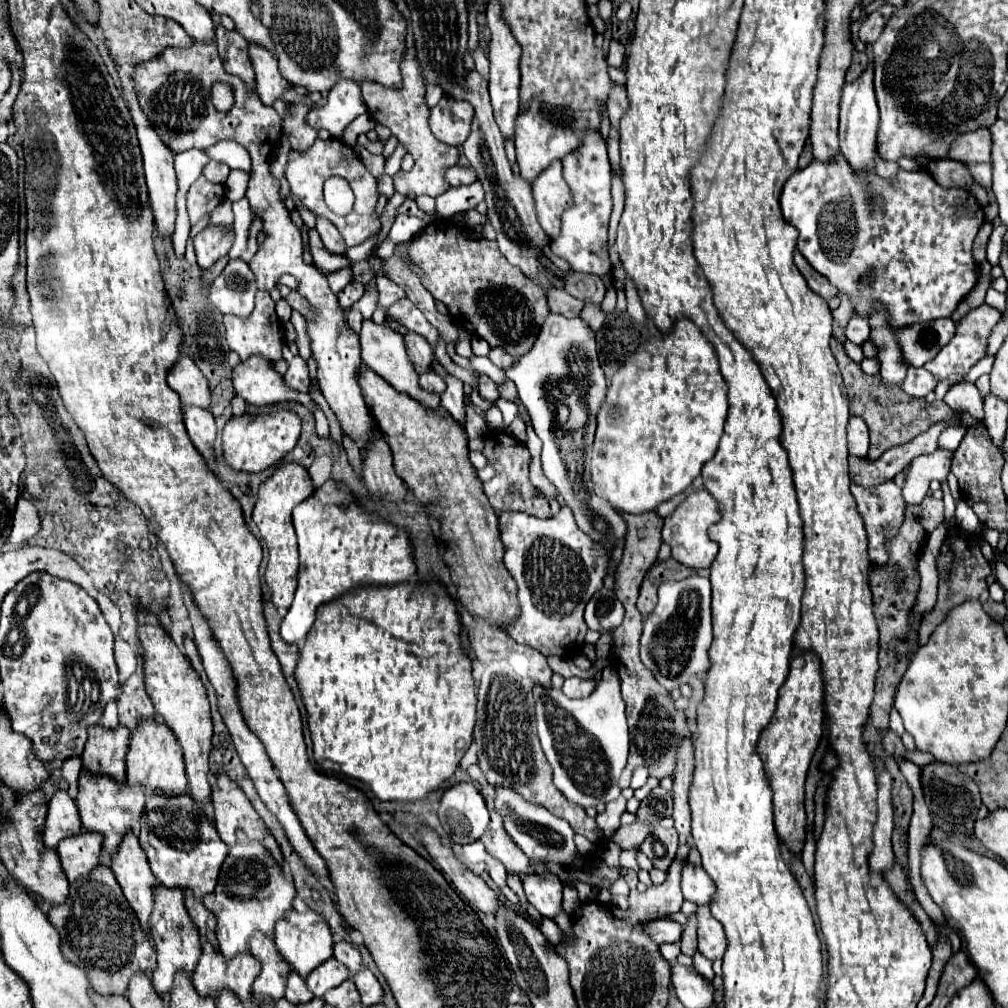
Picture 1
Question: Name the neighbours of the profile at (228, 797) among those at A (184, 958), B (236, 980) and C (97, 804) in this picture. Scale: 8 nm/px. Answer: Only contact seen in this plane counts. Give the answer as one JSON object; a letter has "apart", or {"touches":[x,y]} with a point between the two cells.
{"A":"apart","B":"apart","C":"apart"}

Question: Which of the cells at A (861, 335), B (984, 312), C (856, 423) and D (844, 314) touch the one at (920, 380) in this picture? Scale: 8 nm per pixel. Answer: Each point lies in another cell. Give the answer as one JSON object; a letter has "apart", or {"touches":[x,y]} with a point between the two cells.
{"A":"apart","B":{"touches":[931,373]},"C":"apart","D":"apart"}

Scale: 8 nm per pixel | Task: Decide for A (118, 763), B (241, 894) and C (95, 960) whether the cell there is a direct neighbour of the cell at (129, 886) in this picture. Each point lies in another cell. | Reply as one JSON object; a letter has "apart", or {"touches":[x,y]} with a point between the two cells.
{"A":"apart","B":"apart","C":{"touches":[127,901]}}

